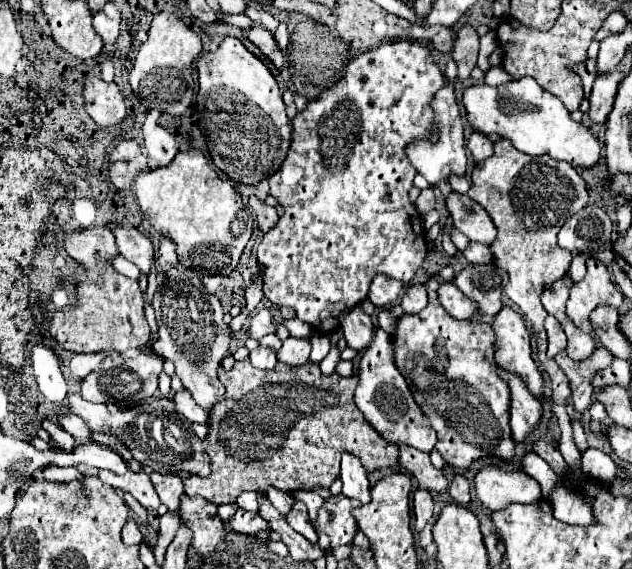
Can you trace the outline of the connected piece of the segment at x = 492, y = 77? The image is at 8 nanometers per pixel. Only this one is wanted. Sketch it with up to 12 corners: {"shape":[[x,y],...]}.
{"shape":[[492,67],[484,77],[488,85],[510,83],[512,77],[502,69]]}

